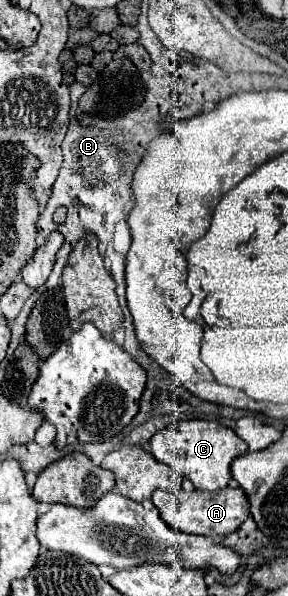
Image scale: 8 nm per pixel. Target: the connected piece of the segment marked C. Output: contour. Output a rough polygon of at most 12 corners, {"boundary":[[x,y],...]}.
{"boundary":[[179,421],[149,447],[201,491],[227,487],[247,443],[217,421]]}

